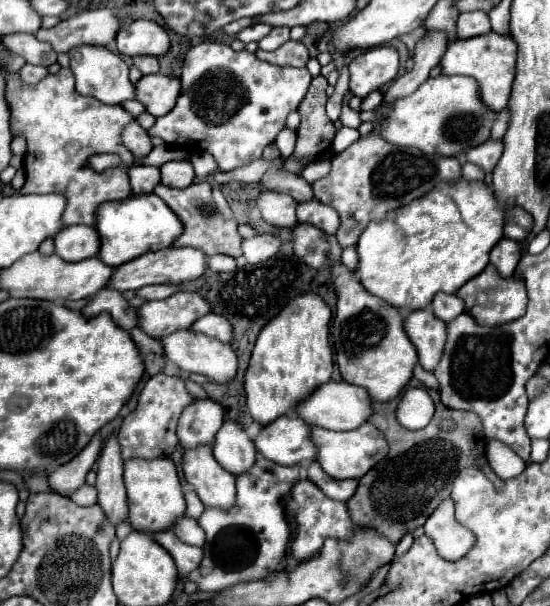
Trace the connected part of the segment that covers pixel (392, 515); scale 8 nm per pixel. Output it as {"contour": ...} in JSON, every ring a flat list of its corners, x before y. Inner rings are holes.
{"contour":[[411,378,409,386,419,386,431,392,431,398,435,400,435,418,423,430,411,432,395,420,395,406,399,398,389,402,375,402,369,422,383,432,389,444,389,454,379,464,375,464,363,478,359,478,357,492,347,502,347,510,355,526,375,528,383,536,389,536,389,540,393,542,399,542,403,534,413,532,415,528,425,524,433,508,437,508,437,504,451,494,451,484,461,468,477,466,489,480,493,480,495,488,501,488,503,484,487,462,487,438,483,434,479,416,465,410,445,408,439,400,437,390,423,386,417,378],[443,418,457,420,457,428,453,432,441,432,437,428,437,420]]}

